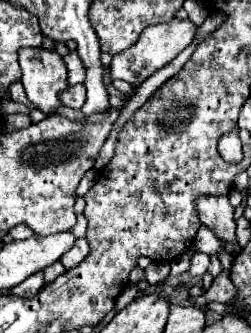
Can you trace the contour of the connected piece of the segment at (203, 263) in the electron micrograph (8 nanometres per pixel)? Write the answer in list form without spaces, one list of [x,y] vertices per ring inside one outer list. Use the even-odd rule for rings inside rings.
[[[194,253],[194,255],[190,257],[190,269],[188,269],[188,273],[190,273],[192,277],[202,277],[202,275],[208,271],[208,263],[210,263],[210,257],[208,257],[208,255],[204,255],[204,253]]]

